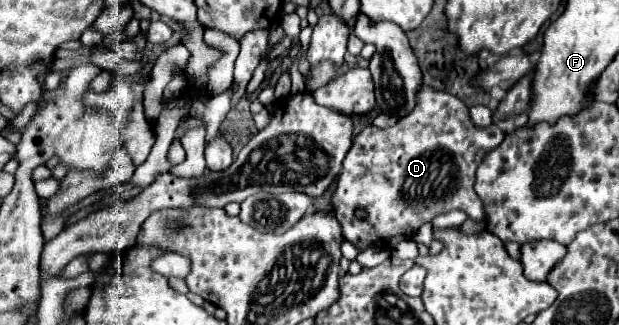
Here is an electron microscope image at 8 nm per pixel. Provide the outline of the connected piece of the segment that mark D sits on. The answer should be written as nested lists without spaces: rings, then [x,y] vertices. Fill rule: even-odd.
[[[422,85],[416,93],[416,107],[410,115],[406,115],[404,119],[400,119],[396,125],[388,129],[378,129],[374,125],[368,125],[354,139],[344,159],[344,165],[332,195],[332,205],[342,225],[344,239],[352,241],[360,249],[366,249],[372,245],[392,249],[392,245],[396,245],[398,241],[410,239],[424,223],[432,221],[434,215],[448,213],[450,209],[462,209],[472,219],[484,219],[480,197],[476,197],[476,191],[474,191],[476,169],[484,159],[484,153],[500,145],[502,139],[504,139],[504,131],[498,125],[490,125],[484,129],[474,127],[468,115],[468,107],[458,97]],[[356,209],[364,209],[368,217],[356,219],[354,217]]]

